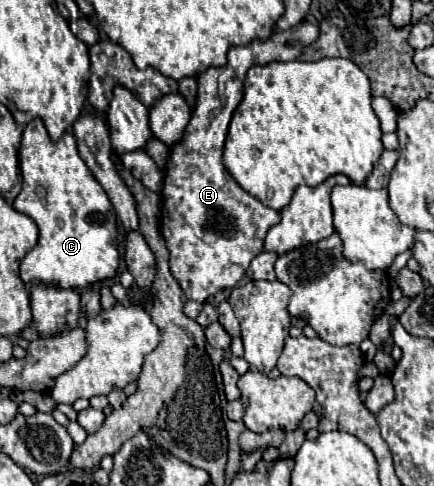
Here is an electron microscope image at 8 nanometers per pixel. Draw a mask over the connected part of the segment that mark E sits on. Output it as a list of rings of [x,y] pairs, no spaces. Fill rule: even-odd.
[[[310,21],[300,23],[288,31],[274,33],[268,41],[252,41],[246,47],[234,47],[228,53],[228,65],[232,69],[232,77],[224,83],[224,93],[218,91],[218,77],[222,75],[224,67],[210,67],[206,73],[198,75],[198,95],[196,107],[192,111],[192,119],[186,125],[184,137],[170,147],[170,155],[164,165],[164,187],[162,187],[162,235],[170,249],[170,269],[176,281],[180,283],[182,291],[188,299],[204,303],[210,295],[218,289],[234,287],[246,273],[250,261],[264,251],[264,237],[266,231],[280,221],[278,211],[262,205],[250,193],[246,193],[228,173],[222,163],[222,149],[224,139],[228,133],[228,123],[232,119],[232,111],[242,101],[242,83],[246,79],[246,71],[250,65],[266,65],[270,61],[292,61],[302,55],[302,49],[318,39],[318,27]]]

